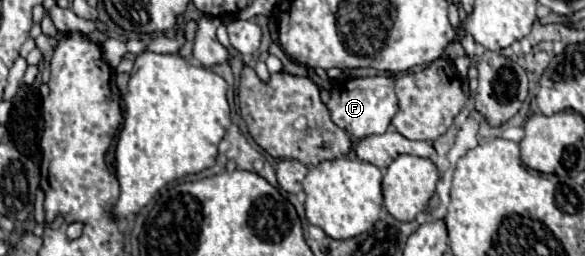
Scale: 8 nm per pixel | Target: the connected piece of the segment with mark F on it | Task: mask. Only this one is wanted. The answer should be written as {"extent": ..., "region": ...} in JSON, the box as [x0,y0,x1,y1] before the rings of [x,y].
{"extent":[327,77,399,139],"region":[[[365,77],[365,79],[349,79],[347,83],[335,87],[327,103],[333,123],[355,139],[385,133],[399,109],[393,85],[395,83],[391,77]]]}

